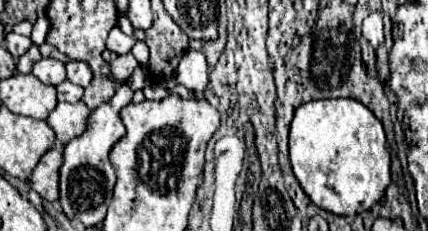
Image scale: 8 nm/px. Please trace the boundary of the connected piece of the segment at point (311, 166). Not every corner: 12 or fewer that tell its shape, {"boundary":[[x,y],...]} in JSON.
{"boundary":[[355,99],[295,111],[309,199],[359,215],[391,183],[381,121]]}

